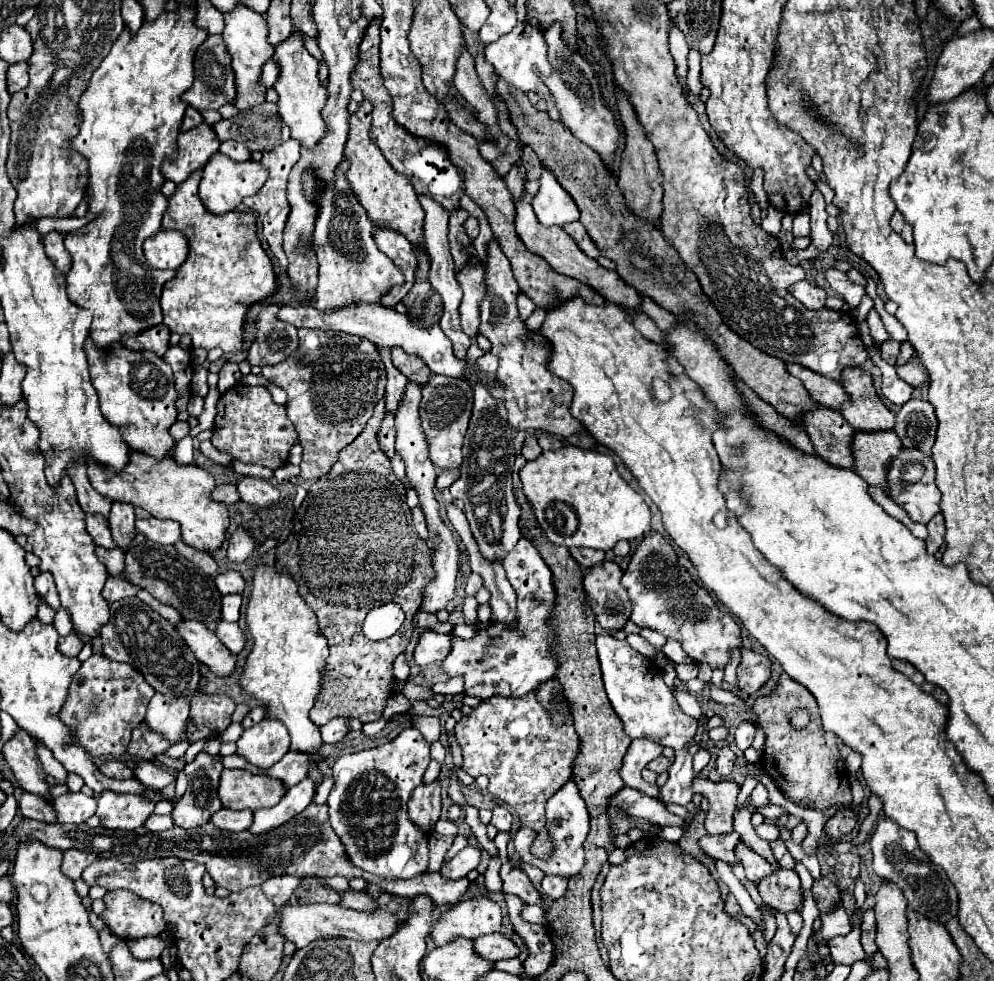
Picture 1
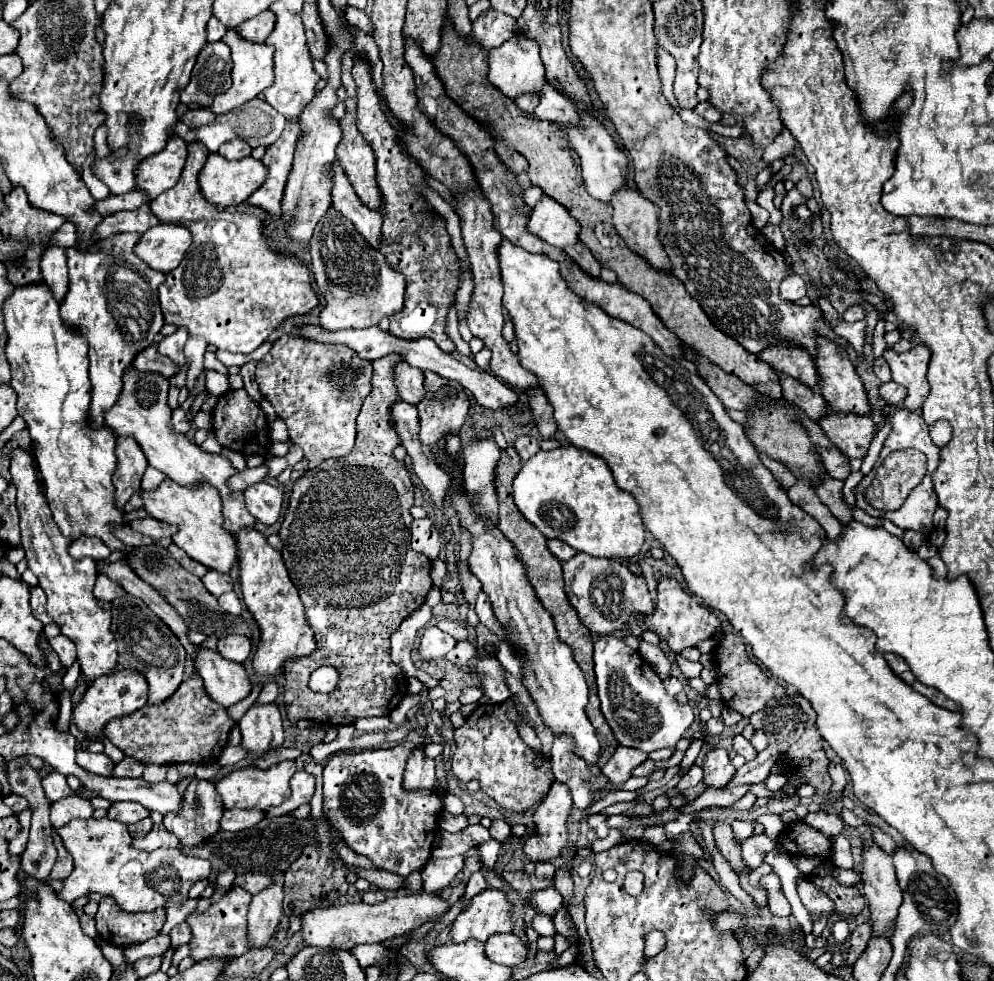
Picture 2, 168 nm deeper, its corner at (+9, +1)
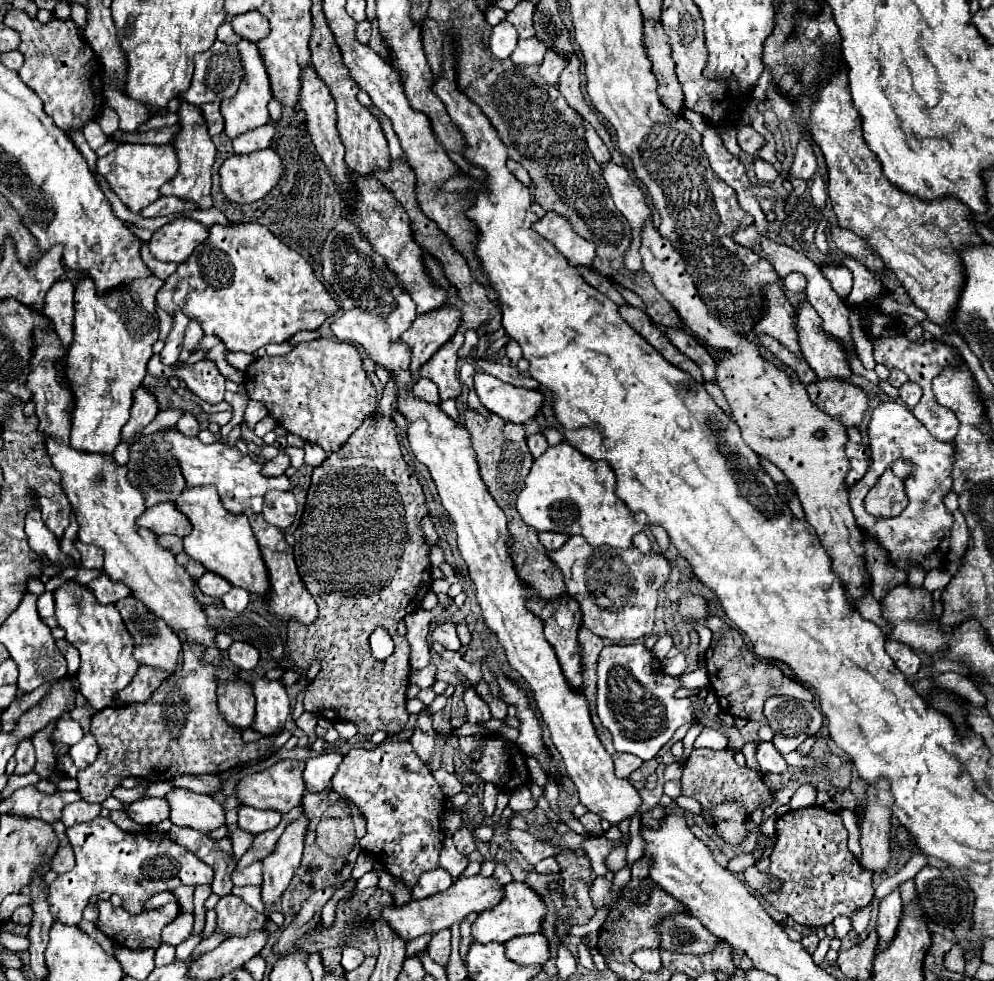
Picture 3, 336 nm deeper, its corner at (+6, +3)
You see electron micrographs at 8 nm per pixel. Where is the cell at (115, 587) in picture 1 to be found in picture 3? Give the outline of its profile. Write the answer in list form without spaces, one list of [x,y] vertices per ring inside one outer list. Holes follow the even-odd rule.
[[[104,574],[94,578],[88,584],[88,588],[92,590],[92,594],[96,596],[96,600],[100,604],[114,604],[116,600],[130,596],[128,586],[120,586],[120,582],[108,582],[108,578],[104,578]]]

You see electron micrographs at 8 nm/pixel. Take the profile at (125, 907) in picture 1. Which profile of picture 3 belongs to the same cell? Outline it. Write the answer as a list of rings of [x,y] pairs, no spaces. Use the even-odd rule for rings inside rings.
[[[98,900],[98,908],[100,908],[100,916],[96,920],[96,926],[108,936],[112,938],[118,946],[130,948],[130,950],[142,950],[142,948],[158,948],[162,944],[162,928],[168,926],[178,914],[180,914],[180,904],[178,902],[168,902],[156,910],[142,910],[140,914],[130,914],[124,908],[116,908],[110,902]]]

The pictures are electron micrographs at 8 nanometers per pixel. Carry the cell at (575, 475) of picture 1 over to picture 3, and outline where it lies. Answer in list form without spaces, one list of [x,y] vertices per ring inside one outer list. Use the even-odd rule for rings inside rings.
[[[562,442],[550,446],[540,458],[534,460],[526,478],[524,490],[518,494],[516,510],[522,520],[538,532],[580,534],[592,546],[628,548],[632,536],[644,530],[646,514],[632,514],[624,502],[614,494],[614,470],[606,462],[588,460],[574,446]]]

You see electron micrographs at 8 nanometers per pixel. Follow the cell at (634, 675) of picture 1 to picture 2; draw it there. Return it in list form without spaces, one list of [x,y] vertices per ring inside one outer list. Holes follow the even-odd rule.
[[[599,636],[593,644],[593,650],[601,712],[609,722],[617,742],[647,754],[662,748],[675,750],[677,742],[683,738],[683,732],[693,722],[691,706],[677,704],[675,698],[665,692],[661,678],[641,658],[641,654],[623,644],[617,636]]]

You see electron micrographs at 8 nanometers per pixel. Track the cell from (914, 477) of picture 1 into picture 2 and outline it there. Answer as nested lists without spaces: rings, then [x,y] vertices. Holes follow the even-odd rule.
[[[897,450],[877,468],[873,484],[867,488],[867,500],[879,510],[897,510],[909,492],[925,476],[925,454],[917,450]]]

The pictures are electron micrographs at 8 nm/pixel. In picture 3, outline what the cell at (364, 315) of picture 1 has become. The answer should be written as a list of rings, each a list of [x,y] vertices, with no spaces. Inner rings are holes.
[[[478,372],[474,376],[474,384],[482,406],[486,406],[506,422],[526,424],[534,420],[542,410],[544,394],[540,390],[516,388],[484,372]]]

